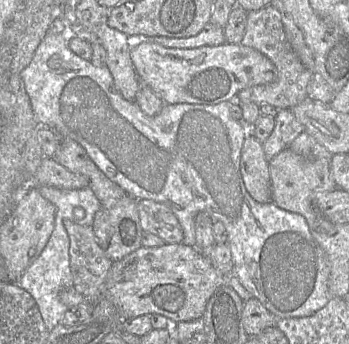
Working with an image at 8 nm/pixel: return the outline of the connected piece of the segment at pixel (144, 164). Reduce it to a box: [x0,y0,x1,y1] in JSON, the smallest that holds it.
[20,17,330,319]

